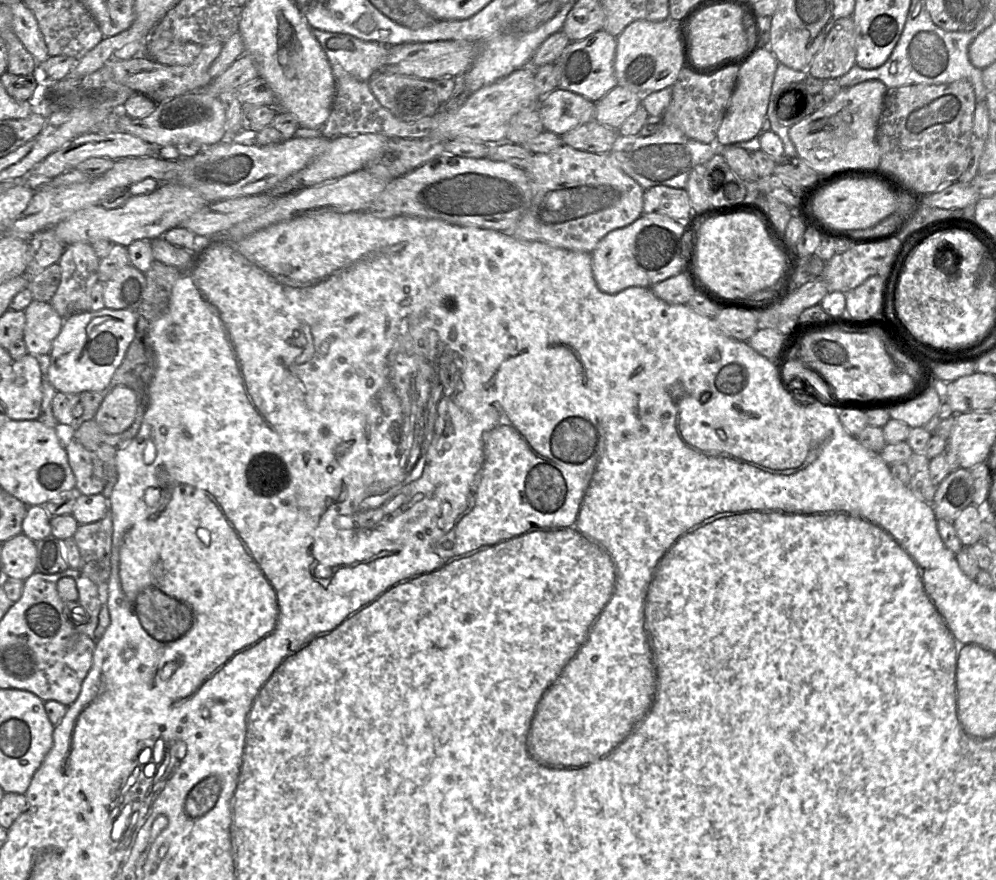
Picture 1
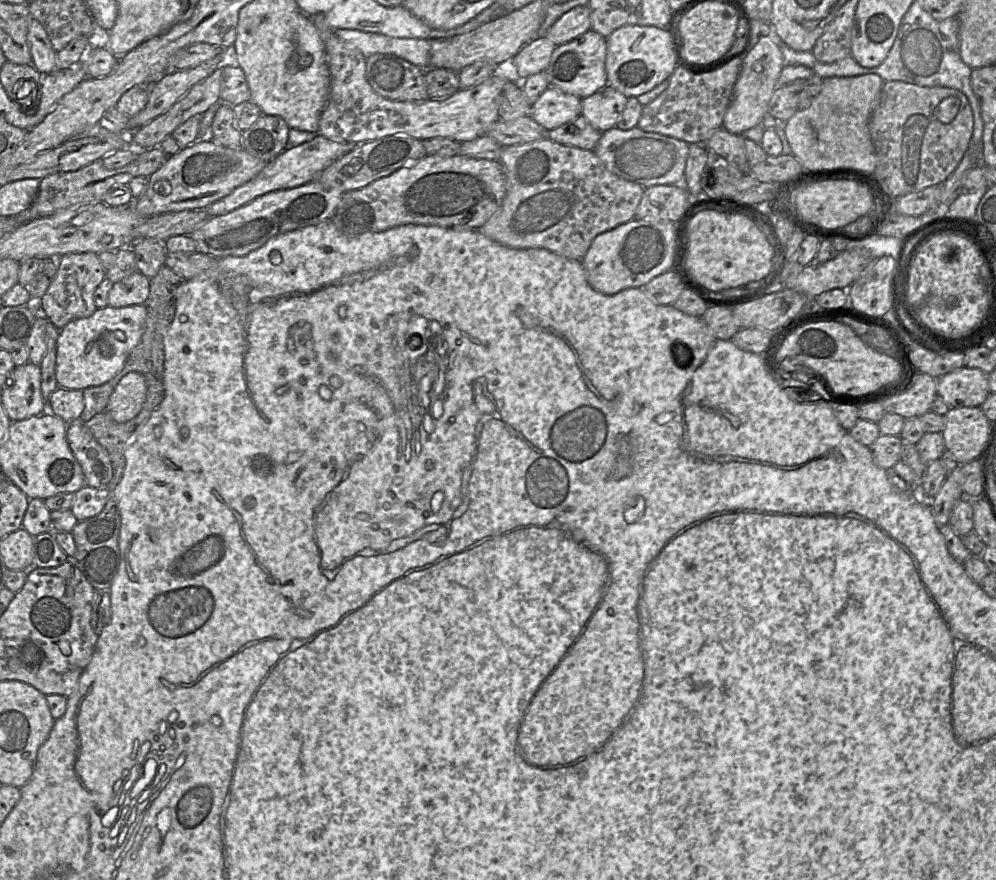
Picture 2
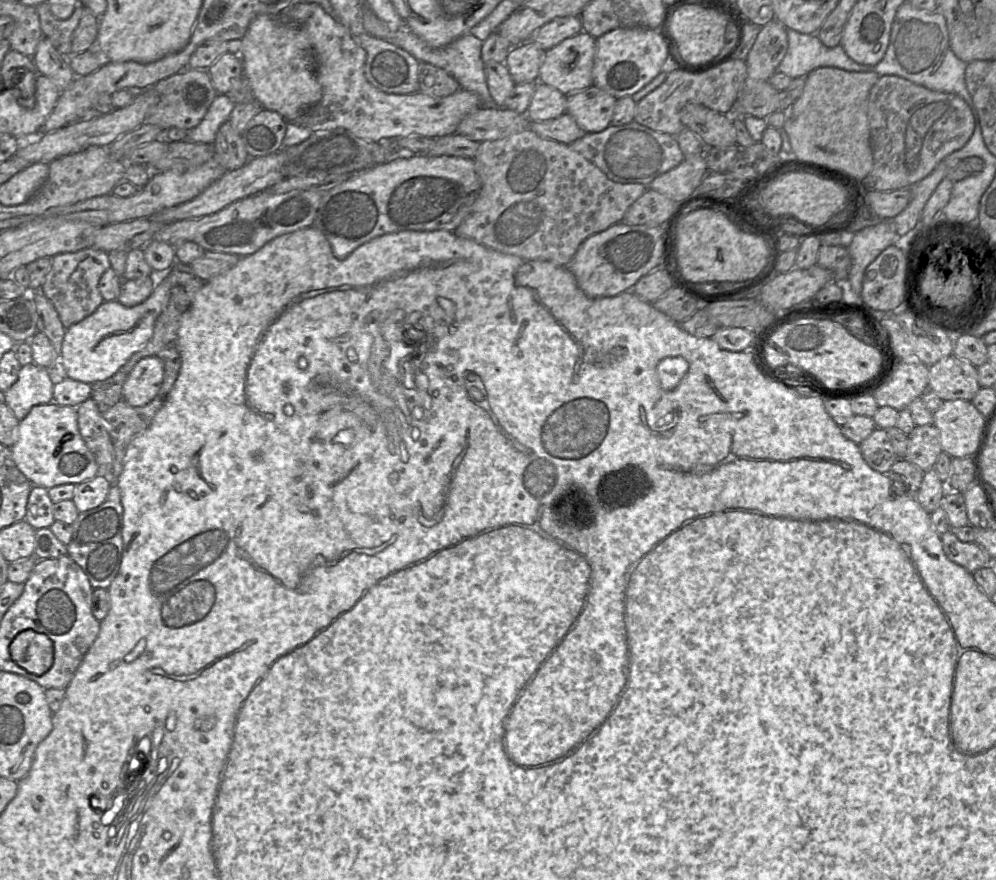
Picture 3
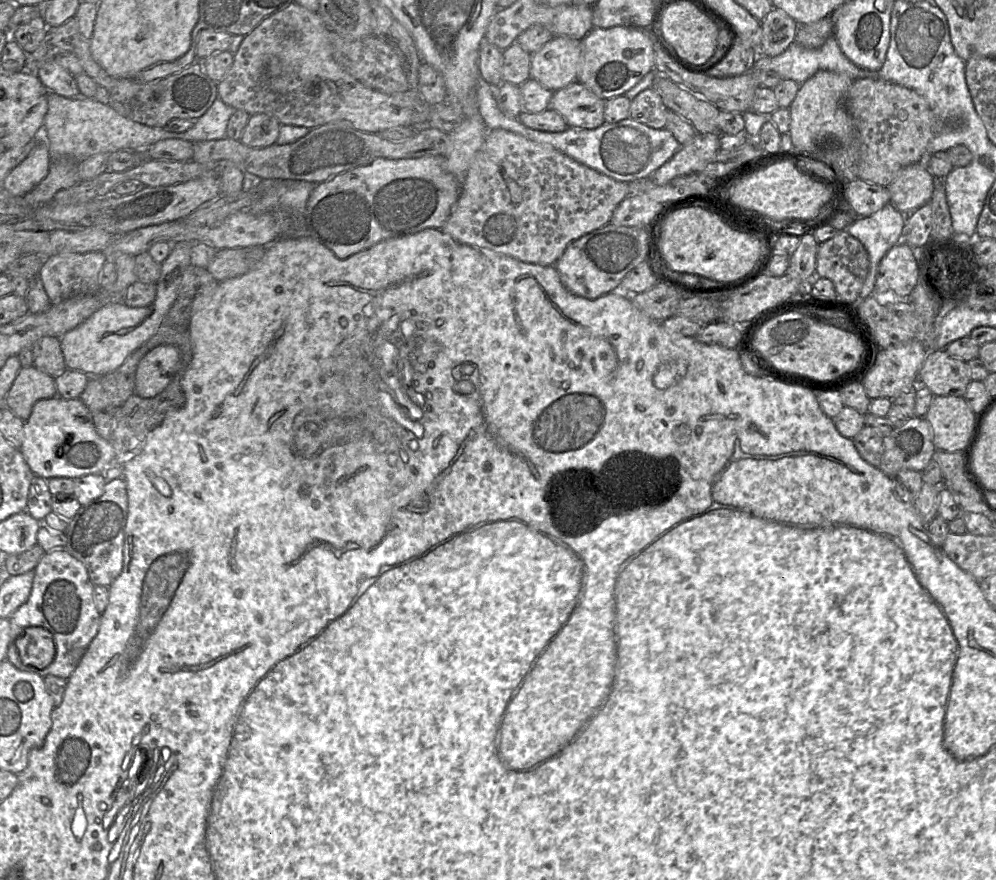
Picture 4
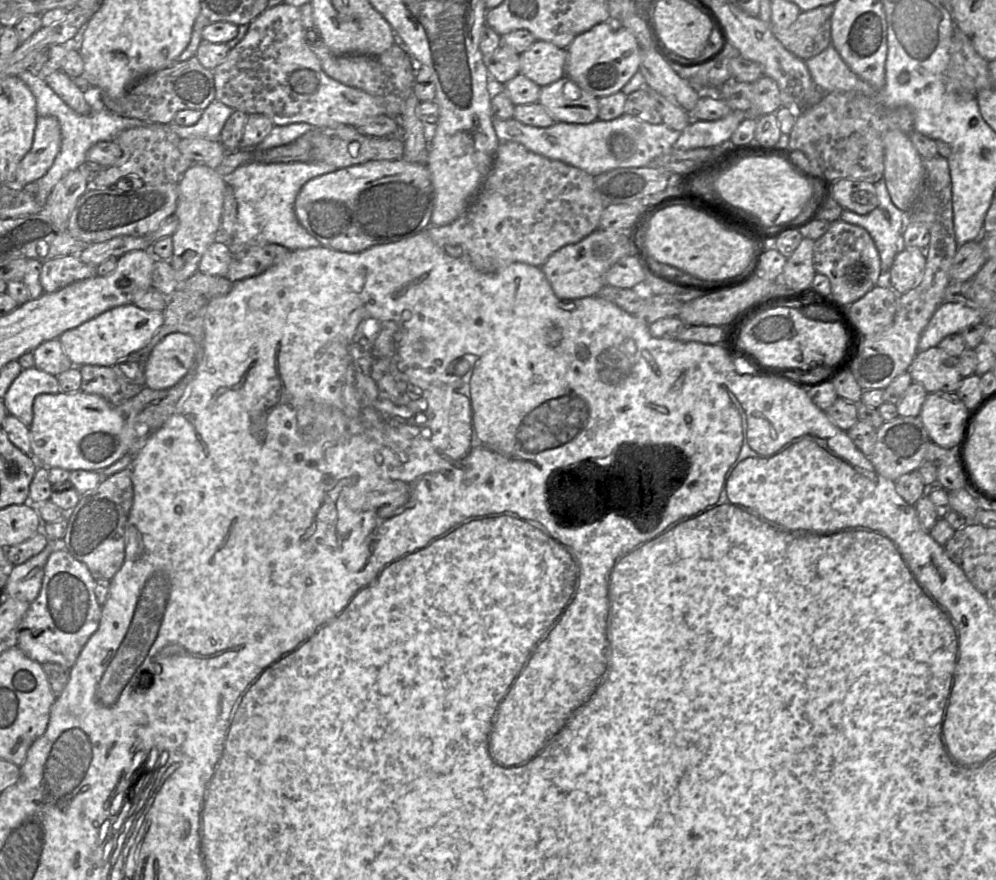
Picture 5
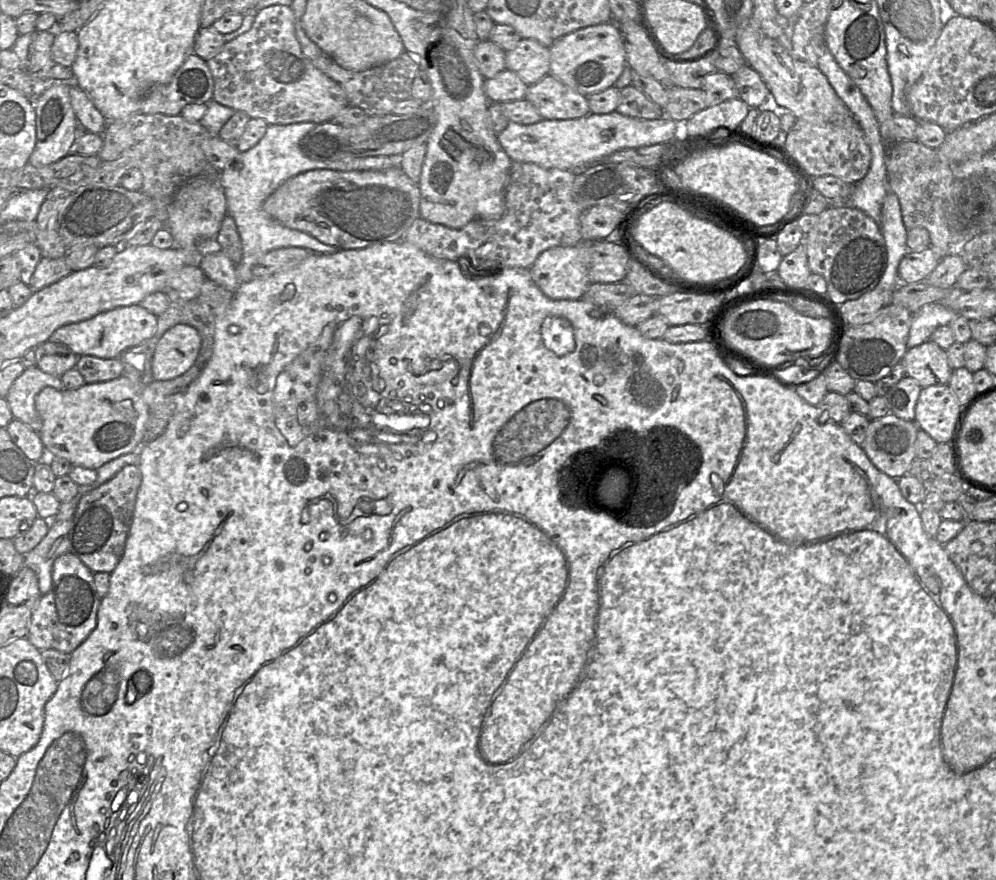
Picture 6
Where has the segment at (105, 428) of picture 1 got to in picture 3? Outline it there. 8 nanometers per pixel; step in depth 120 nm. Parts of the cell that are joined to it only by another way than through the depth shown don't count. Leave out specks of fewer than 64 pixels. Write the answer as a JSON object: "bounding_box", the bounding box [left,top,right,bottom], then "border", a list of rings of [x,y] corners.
{"bounding_box":[122,356,163,407],"border":[[[156,356],[143,358],[133,367],[125,380],[122,400],[133,407],[150,403],[158,394],[163,378],[163,361]]]}

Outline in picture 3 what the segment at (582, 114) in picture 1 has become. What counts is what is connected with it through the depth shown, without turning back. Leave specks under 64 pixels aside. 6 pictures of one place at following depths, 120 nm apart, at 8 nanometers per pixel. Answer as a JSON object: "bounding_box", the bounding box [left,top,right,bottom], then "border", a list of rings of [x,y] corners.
{"bounding_box":[526,82,567,121],"border":[[[538,82],[526,113],[528,120],[546,121],[565,113],[567,113],[567,96],[552,86]]]}

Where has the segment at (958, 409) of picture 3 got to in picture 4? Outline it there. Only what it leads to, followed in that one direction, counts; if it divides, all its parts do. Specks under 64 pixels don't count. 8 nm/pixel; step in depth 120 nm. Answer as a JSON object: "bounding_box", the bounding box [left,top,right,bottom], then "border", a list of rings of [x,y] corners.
{"bounding_box":[925,395,974,452],"border":[[[934,395],[925,419],[930,424],[936,449],[960,452],[971,433],[974,413],[963,396]]]}

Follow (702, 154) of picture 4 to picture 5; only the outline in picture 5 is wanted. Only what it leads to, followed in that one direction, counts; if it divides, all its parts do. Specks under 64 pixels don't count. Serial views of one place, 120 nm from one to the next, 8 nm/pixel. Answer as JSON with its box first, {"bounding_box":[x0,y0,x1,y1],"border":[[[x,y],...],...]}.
{"bounding_box":[673,110,744,150],"border":[[[733,110],[726,117],[716,121],[692,120],[681,132],[673,148],[691,150],[720,145],[730,137],[744,120],[744,111]]]}

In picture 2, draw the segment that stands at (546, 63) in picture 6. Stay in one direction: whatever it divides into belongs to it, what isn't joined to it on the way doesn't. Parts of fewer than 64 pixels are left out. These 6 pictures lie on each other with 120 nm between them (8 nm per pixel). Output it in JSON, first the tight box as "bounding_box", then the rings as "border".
{"bounding_box":[546,29,608,99],"border":[[[590,29],[570,42],[556,46],[552,53],[546,73],[550,86],[581,99],[588,97],[608,85],[606,70],[607,39]]]}

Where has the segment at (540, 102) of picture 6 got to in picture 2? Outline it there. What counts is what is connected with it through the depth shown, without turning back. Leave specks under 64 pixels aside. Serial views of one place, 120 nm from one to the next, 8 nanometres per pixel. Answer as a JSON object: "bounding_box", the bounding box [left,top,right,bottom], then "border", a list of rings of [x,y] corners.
{"bounding_box":[582,85,627,132],"border":[[[610,85],[582,99],[582,116],[601,132],[616,126],[626,107],[627,96]]]}

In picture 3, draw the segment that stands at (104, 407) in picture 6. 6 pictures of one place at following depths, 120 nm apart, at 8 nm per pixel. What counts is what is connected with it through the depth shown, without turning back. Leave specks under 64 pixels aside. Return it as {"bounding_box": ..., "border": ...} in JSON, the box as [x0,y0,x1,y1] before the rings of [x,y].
{"bounding_box":[10,401,99,489],"border":[[[52,401],[32,407],[30,412],[19,421],[17,440],[10,450],[17,468],[33,486],[50,489],[63,484],[79,484],[98,475],[99,466],[79,432],[76,408],[61,406]]]}

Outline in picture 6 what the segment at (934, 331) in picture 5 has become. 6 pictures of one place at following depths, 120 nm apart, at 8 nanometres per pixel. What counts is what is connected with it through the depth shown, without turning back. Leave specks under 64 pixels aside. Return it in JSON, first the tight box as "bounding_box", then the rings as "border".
{"bounding_box":[907,303,958,348],"border":[[[929,303],[913,313],[907,340],[907,348],[912,348],[930,339],[939,326],[949,325],[958,315],[942,303]]]}

